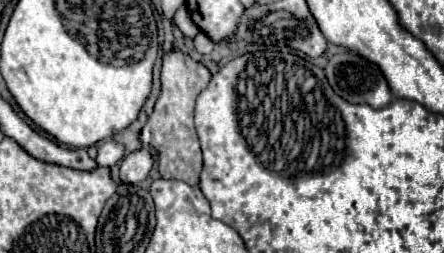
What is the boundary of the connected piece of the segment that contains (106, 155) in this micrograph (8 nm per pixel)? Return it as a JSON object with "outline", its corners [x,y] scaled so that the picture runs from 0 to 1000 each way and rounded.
{"outline":[[[234,553],[221,577],[221,617],[216,617],[216,648],[221,656],[261,656],[279,617],[279,577],[266,569],[261,553]]]}

